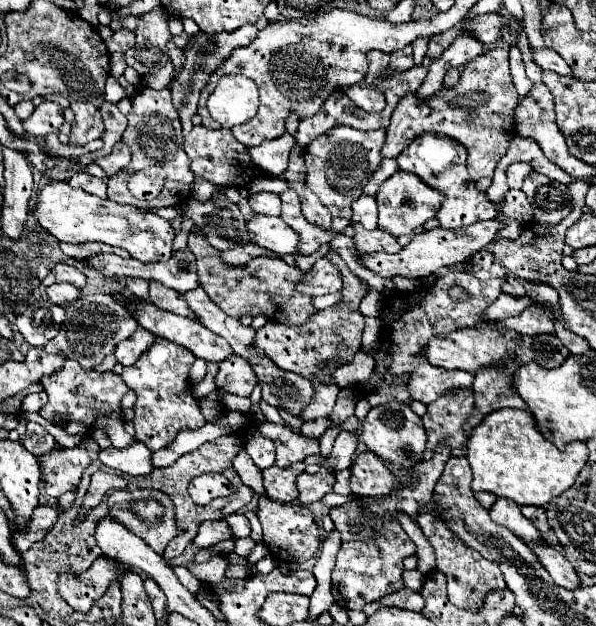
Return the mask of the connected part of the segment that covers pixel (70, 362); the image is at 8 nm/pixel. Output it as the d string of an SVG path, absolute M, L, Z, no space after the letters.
M67 359L61 371L43 379L43 389L49 395L49 403L43 409L39 409L39 415L45 417L49 423L55 423L53 421L55 415L63 415L67 417L65 423L79 421L79 423L85 423L89 429L105 431L113 441L113 447L127 447L129 443L135 441L135 437L131 437L123 427L125 421L123 421L121 397L127 393L127 385L121 379L121 375L113 371L107 371L107 373L99 373L95 369L85 371L75 359Z

